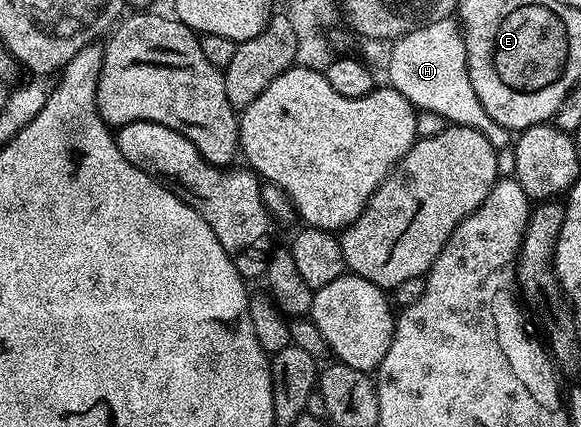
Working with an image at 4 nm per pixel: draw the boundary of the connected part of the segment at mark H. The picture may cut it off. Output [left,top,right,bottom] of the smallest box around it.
[386,18,512,149]

